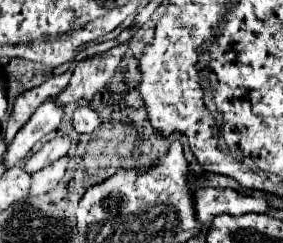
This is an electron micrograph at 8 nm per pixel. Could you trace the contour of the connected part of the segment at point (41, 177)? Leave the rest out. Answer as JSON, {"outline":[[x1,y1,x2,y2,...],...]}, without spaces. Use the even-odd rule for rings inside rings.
{"outline":[[62,157,62,161,50,165,50,169,42,169,38,173,32,175,32,185,28,191,28,197,38,197,42,193,48,193,52,187,56,187,56,183,62,179,66,165,68,165,68,157]]}

